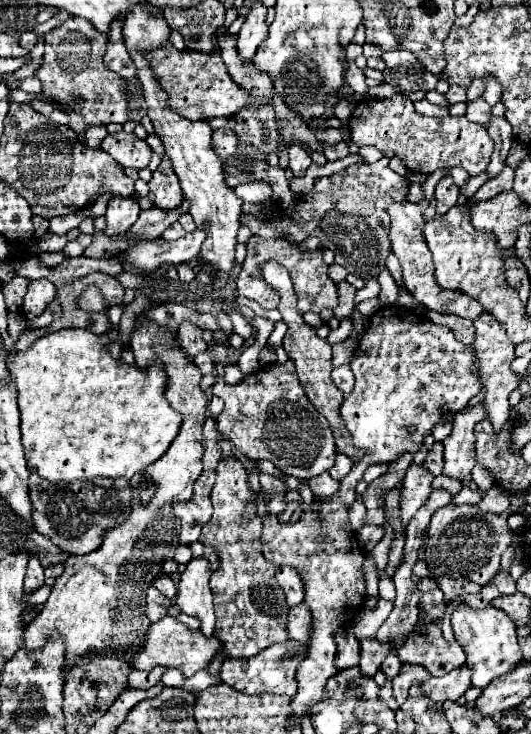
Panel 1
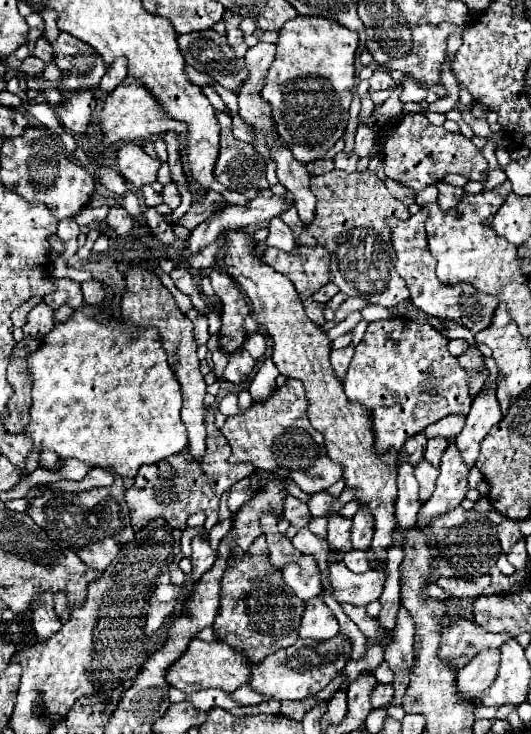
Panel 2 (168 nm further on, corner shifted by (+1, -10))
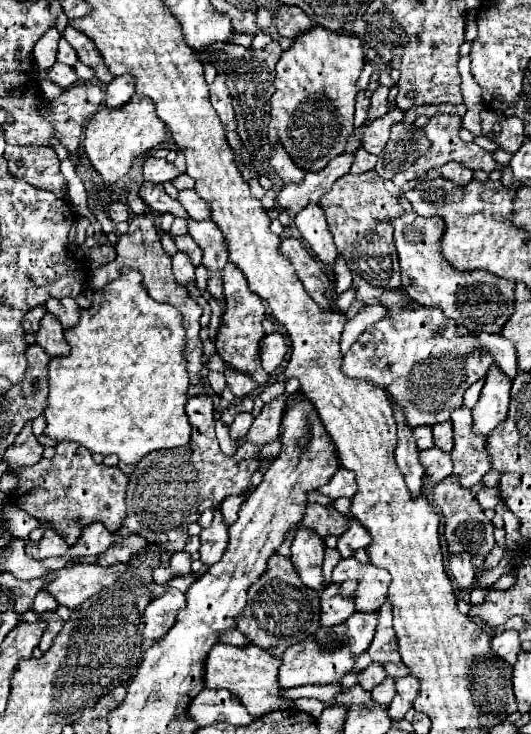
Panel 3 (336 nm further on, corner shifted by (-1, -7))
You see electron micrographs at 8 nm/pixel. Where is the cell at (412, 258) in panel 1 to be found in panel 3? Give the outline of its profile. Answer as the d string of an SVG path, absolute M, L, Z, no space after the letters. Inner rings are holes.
M416 212L402 214L392 220L394 244L400 258L400 278L402 288L410 298L428 308L440 308L444 316L462 324L470 332L490 332L496 334L502 324L514 312L514 282L492 276L484 270L456 272L440 252L440 238L444 222L440 216L424 218Z

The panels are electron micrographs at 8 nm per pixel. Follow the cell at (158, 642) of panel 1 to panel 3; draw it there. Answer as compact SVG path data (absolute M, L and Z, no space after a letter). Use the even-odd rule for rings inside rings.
M216 642L204 660L204 688L224 688L234 692L238 700L242 700L242 706L250 712L250 716L260 718L288 704L288 700L278 696L282 690L276 680L280 664L282 664L280 658L270 656L266 650L258 646L250 644L238 648L238 646Z

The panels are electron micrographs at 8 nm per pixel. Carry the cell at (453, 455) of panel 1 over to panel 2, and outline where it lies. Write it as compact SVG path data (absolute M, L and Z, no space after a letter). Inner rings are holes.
M492 381L474 401L470 407L470 413L466 417L466 425L462 433L456 437L456 445L462 453L462 459L468 465L474 465L480 441L490 433L490 427L496 425L502 419L502 409L496 399L496 381Z

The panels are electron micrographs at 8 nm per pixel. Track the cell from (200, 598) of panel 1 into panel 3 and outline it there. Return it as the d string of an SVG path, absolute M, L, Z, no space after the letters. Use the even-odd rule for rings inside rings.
M216 510L214 522L200 532L200 542L200 562L206 566L216 564L216 560L222 558L228 544L228 528L224 524L220 510Z

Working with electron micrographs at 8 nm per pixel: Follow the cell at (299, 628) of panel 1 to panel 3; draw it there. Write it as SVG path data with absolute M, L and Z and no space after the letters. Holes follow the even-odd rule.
M334 584L324 588L320 596L320 626L342 624L354 612L356 612L354 602L348 598L342 598Z

